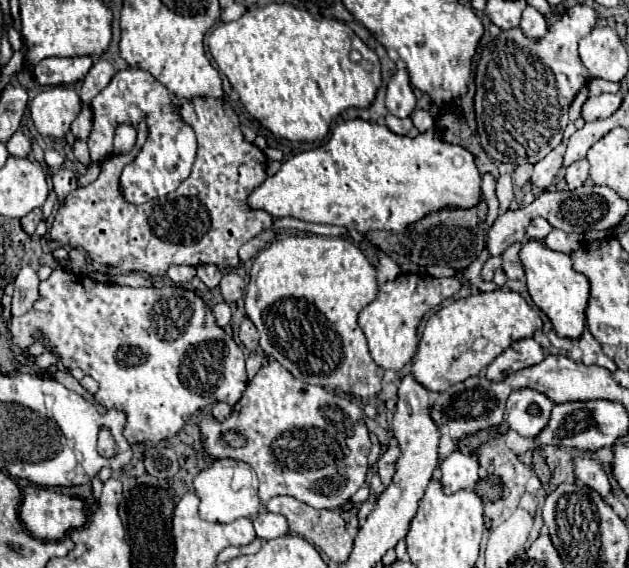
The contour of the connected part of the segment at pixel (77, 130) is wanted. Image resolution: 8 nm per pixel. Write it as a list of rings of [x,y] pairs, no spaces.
[[[83,105],[79,117],[77,117],[77,119],[73,121],[73,125],[71,125],[71,131],[73,131],[73,135],[75,135],[77,139],[87,141],[91,129],[93,129],[93,113],[91,113],[91,109],[89,109],[87,105]]]

